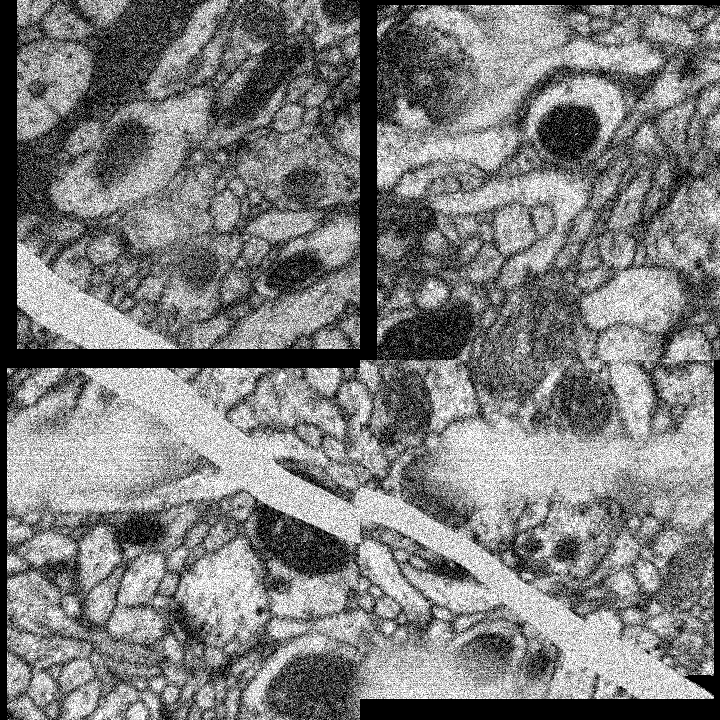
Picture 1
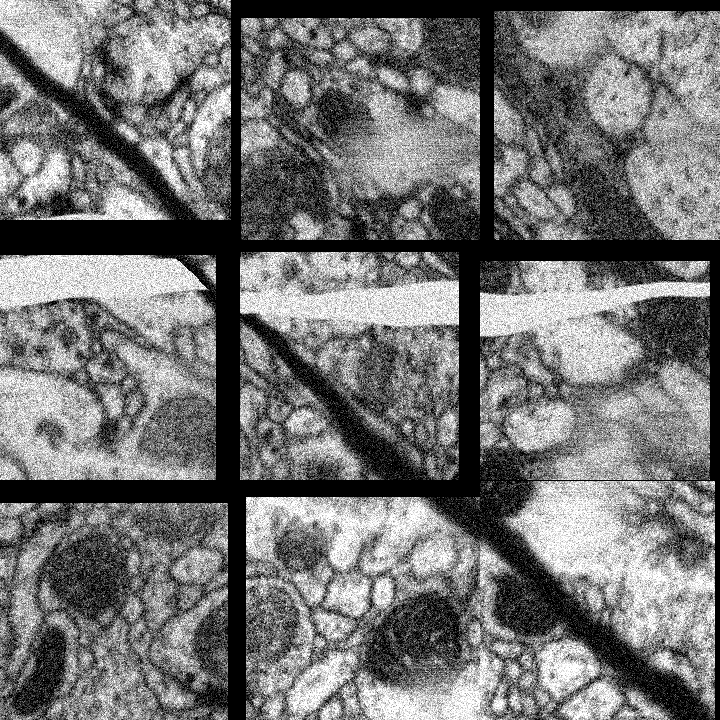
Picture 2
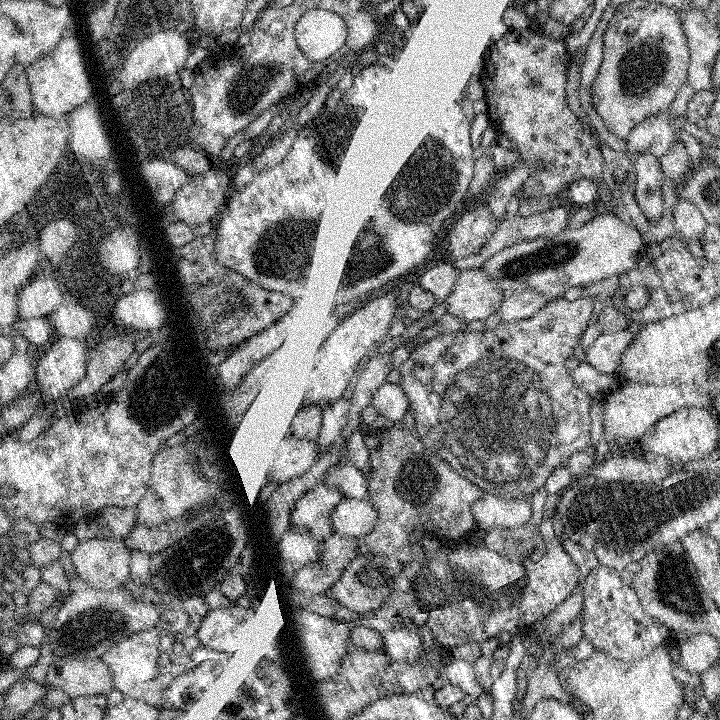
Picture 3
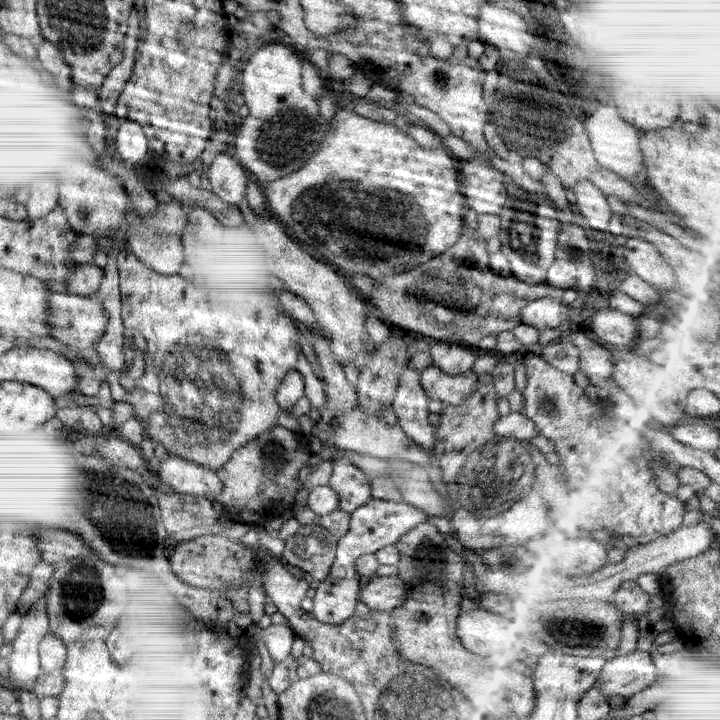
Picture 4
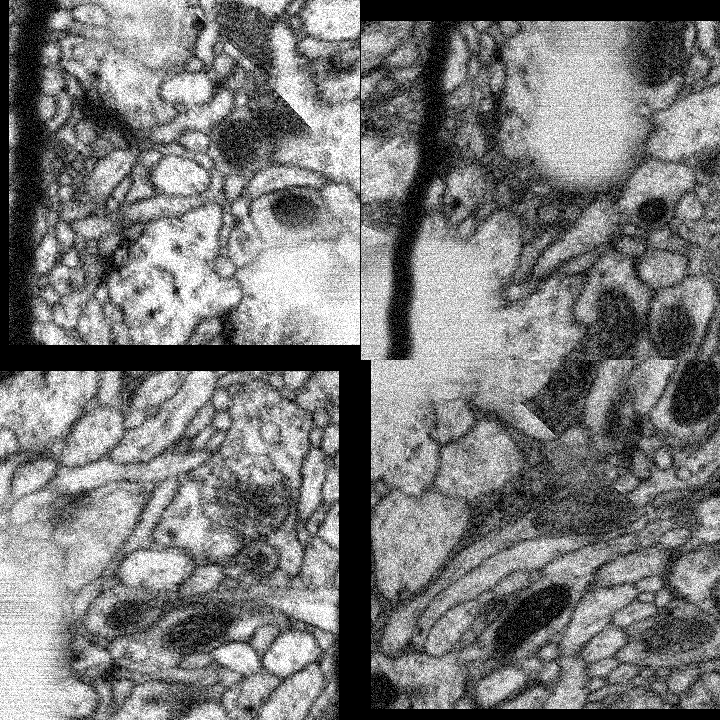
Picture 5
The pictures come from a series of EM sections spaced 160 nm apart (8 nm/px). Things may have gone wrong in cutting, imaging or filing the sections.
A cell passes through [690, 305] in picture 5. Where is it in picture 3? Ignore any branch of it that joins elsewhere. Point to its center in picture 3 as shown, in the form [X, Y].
[603, 356]

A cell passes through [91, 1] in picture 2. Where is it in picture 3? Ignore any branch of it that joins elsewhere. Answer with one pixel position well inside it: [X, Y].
[567, 9]

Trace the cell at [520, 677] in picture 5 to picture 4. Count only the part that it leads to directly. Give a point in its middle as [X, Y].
[617, 329]

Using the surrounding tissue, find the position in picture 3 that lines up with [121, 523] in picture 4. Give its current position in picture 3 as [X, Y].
[632, 522]

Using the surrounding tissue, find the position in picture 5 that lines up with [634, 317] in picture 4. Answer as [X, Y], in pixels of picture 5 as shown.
[454, 687]

